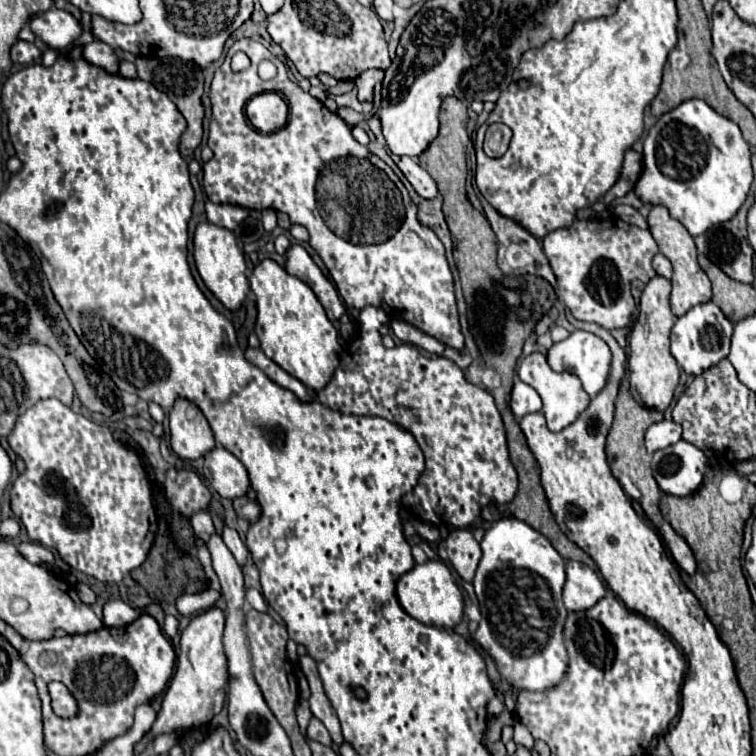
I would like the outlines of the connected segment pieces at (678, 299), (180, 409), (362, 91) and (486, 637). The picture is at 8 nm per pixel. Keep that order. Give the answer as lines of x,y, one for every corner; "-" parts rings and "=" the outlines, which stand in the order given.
653,206
647,222
649,222
649,232
653,234
653,238
659,246
659,252
665,254
669,258
669,262
673,264
673,278
671,278
671,282
673,282
673,292
671,292
673,314
683,316
689,308
703,304
703,302
709,302
712,299
711,282
697,262
697,248
695,248
693,236
687,234
687,228
681,222
673,220
665,206
=
177,400
171,414
171,448
185,460
203,458
215,448
215,438
203,412
189,400
=
367,70
355,78
355,86
359,88
359,100
373,100
373,86
383,80
383,70
=
503,518
493,524
481,540
481,562
473,578
475,594
481,608
481,622
473,634
475,642
489,654
495,662
501,680
507,682
515,692
531,690
543,692
555,688
567,672
567,648
563,646
563,622
567,620
567,608
563,606
563,586
565,586
565,566
567,560
553,548
553,544
529,524
517,518

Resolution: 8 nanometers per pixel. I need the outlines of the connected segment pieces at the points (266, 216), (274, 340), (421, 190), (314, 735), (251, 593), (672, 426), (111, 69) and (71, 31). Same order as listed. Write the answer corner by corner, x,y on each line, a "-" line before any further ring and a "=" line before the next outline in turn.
273,209
263,210
261,222
266,232
273,231
278,225
276,211
=
271,258
253,268
249,284
257,296
259,314
255,332
261,340
263,352
311,390
321,390
339,366
339,336
315,292
=
401,156
399,162
397,162
399,170
405,174
405,178
411,182
411,186
415,188
415,192
421,196
421,198
435,198
437,196
437,184
435,180
429,176
427,170
423,170
419,166
419,162
415,158
409,158
409,156
=
311,718
309,726
307,726
307,738
309,738
309,740
315,740
315,742
319,742
319,744
323,744
323,746
331,746
331,744
333,744
327,728
325,728
317,718
=
249,588
247,590
247,600
249,600
249,604
251,604
251,608
255,608
255,610
259,610
259,612
269,612
269,606
267,606
267,602
265,602
265,598
263,598
263,594
259,592
259,590
255,590
255,588
=
663,420
663,422
657,422
655,426
649,426
645,436
645,446
647,446
647,452
653,454
679,440
681,440
681,426
673,420
=
93,40
91,44
87,44
83,48
83,56
95,64
95,66
101,66
105,68
109,74
119,74
119,64
121,64
121,58
115,54
115,50
111,46
107,46
105,42
99,42
99,40
=
51,8
35,16
29,26
45,44
55,50
65,50
69,44
79,40
83,32
81,22
73,14
59,8

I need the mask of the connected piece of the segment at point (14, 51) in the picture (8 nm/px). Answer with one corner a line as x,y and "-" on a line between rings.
19,40
11,48
11,58
13,58
13,62
19,62
19,64
35,64
41,60
41,50
33,42

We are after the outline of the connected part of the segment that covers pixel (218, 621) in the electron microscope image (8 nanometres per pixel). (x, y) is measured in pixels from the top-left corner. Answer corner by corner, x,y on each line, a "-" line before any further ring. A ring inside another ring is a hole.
213,606
207,612
195,616
189,626
181,634
181,646
177,654
177,668
165,690
165,698
161,710
157,714
157,722
151,732
135,746
135,754
143,752
151,738
163,732
175,732
179,728
195,728
201,724
209,724
215,714
221,712
227,688
229,688
229,662
223,648
223,628
225,628
225,610

